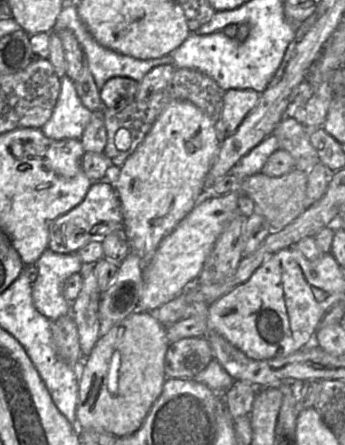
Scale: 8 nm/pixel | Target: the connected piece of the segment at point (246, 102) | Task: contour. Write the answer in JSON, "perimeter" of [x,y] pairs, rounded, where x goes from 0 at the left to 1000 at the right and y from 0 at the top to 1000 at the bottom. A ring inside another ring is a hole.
{"perimeter":[[[664,200],[649,213],[641,272],[661,299],[681,297],[751,227],[757,209],[733,200]]]}

